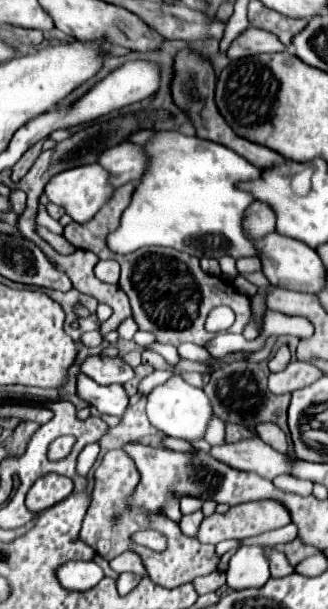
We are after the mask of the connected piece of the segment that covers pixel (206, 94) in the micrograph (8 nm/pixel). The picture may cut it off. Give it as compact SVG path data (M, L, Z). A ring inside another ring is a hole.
M191 51L177 53L177 57L175 57L175 79L173 79L173 85L171 85L171 93L173 93L175 103L181 109L189 111L189 117L191 117L195 129L197 129L197 137L207 139L207 141L215 141L215 143L221 143L221 145L233 149L235 153L239 153L241 157L245 157L249 163L253 163L259 169L269 169L273 165L285 163L285 157L277 155L275 151L269 151L269 147L261 147L257 143L249 143L247 139L241 139L239 135L235 135L231 131L231 127L225 123L225 119L221 117L221 113L217 111L217 105L213 101L213 91L215 91L213 67L207 61L203 61L197 55L193 55Z

